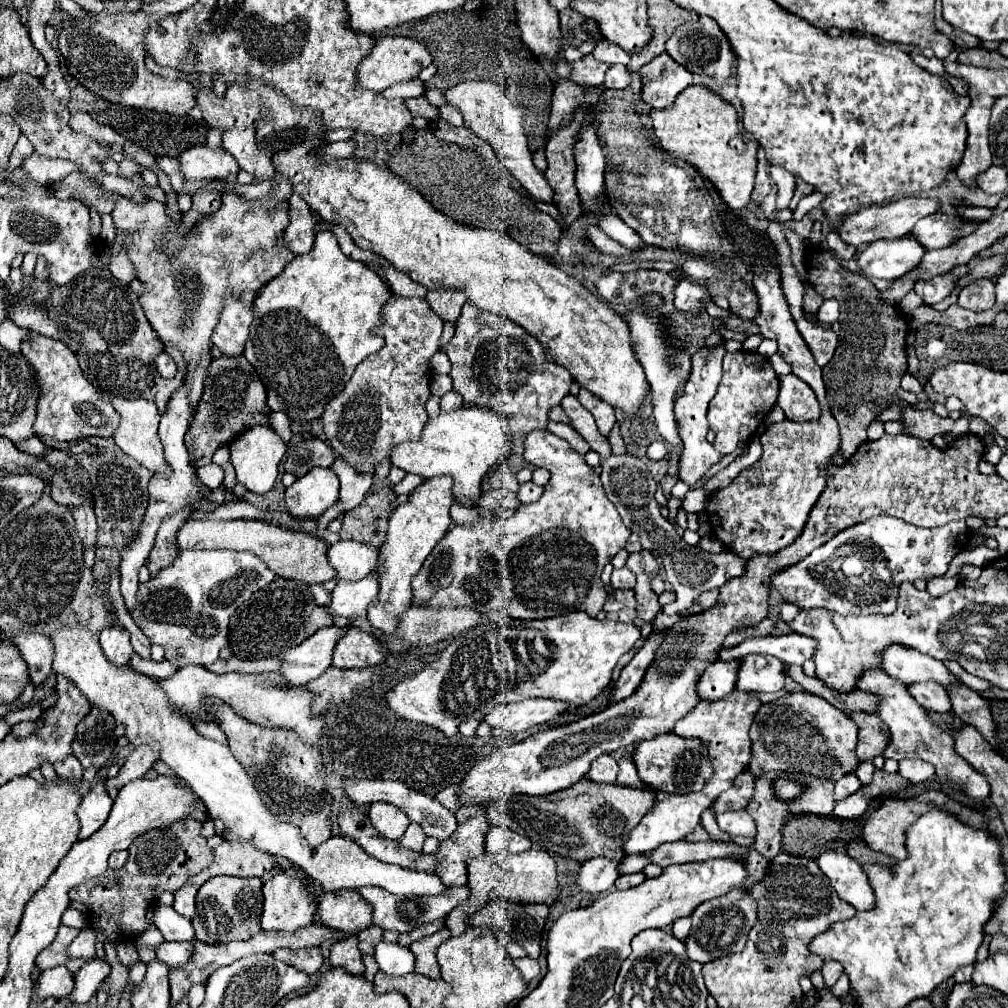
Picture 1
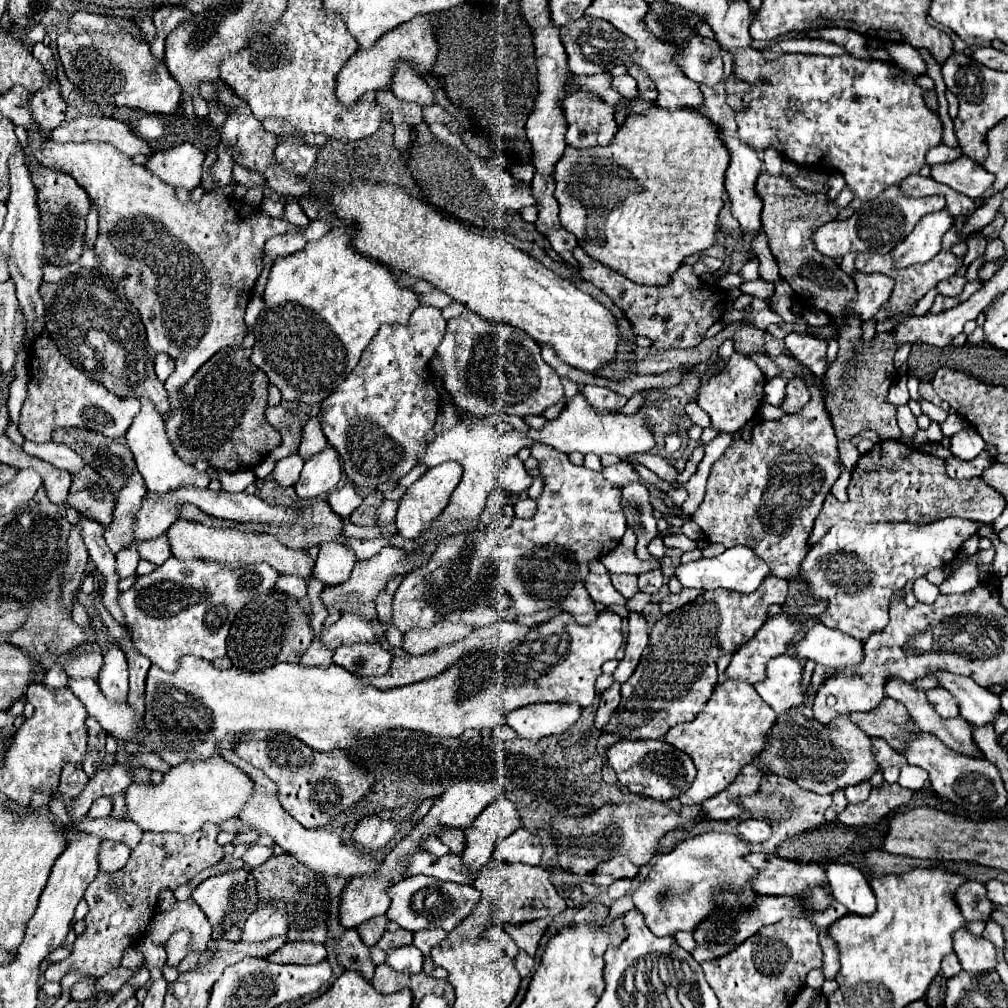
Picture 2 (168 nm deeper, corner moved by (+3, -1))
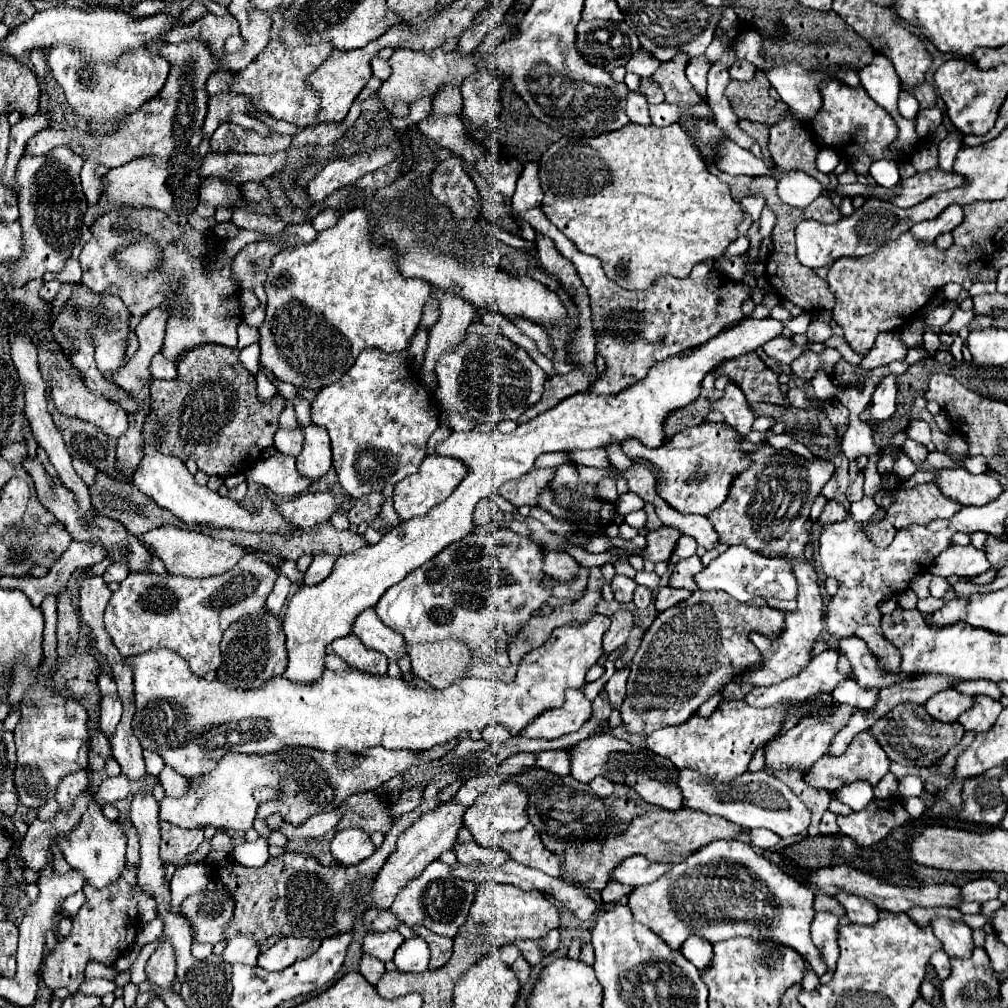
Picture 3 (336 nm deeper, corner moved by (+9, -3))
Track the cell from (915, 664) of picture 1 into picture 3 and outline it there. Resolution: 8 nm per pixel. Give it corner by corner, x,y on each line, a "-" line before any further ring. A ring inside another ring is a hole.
977,694
973,698
973,706
959,716
959,722
963,724
965,730
987,732
995,724
1001,710
1003,710
1003,706
997,700

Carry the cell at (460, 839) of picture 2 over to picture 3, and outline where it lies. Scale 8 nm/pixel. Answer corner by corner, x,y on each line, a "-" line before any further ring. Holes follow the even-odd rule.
457,842
453,846
453,852
457,856
457,860
461,864
503,864
507,858
507,854
503,854
503,850
499,848
481,848
477,842

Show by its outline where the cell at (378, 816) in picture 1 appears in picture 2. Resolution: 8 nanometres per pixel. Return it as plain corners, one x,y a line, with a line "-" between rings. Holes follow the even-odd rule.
365,816
357,822
355,830
351,832
351,842
357,844
361,850
379,850
387,846
387,842
395,836
397,826
391,820
381,820
377,816

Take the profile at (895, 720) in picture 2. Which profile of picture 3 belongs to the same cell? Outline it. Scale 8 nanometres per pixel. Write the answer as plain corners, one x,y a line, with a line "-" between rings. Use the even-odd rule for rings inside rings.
899,704
889,714
883,716
883,744
881,746
883,746
883,750
887,752
887,756
893,762
899,762
901,766
919,766
921,768
921,766
929,766
929,764
939,762
949,752
949,748
959,744
959,740
963,738
963,732
965,732
965,728
959,722
939,722
939,720
933,720
925,712
925,706

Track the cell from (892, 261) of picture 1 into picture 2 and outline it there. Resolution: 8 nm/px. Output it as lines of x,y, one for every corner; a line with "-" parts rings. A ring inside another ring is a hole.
943,208
941,212
933,212
923,216
923,220
913,228
913,232
903,240
891,256
895,258
897,268
907,268
913,264
925,264
935,258
941,250
943,234
953,226
953,216

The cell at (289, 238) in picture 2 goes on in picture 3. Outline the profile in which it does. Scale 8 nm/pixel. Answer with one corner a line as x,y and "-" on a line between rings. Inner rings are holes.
253,242
247,244
233,260
233,274
241,288
253,290
265,282
265,274
271,266
271,258
281,252
275,242

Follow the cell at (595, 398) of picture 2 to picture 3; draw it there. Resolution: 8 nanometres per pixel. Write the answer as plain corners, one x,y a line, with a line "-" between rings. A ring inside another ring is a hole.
505,198
505,210
509,216
519,216
537,232
549,236
555,242
555,248
575,264
589,292
597,354
601,354
607,364
607,376
589,388
593,394
615,396
623,392
625,388
637,384
639,378
647,376
655,362
675,356
685,348
701,346
701,342
707,342
719,334
719,330
723,330
727,324
737,324
737,320
743,318
741,302
749,298
747,288
741,282
729,280
719,270
713,270
709,262
697,264
687,278
663,276
659,278
659,286
655,286
655,290
631,292
607,278
599,258
579,252
573,242
547,220
541,206
517,214
511,208
511,200

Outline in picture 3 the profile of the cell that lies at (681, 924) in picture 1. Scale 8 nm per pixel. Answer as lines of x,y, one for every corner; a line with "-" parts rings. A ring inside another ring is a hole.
699,936
687,938
687,942
683,942
683,946
681,946
681,954
691,964
695,964
699,970
703,970
703,966
707,966
707,962
711,962
711,950
713,950
713,946

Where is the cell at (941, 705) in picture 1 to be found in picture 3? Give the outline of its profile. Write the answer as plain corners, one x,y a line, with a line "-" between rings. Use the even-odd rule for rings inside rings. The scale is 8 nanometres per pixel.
947,688
947,690
933,694
925,702
925,710
935,720
955,722
959,718
959,714
963,714
963,710
967,710
971,706
971,698
973,696
965,696
953,688

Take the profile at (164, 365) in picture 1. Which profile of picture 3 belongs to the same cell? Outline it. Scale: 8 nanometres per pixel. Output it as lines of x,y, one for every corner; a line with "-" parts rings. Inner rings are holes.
163,354
153,356
149,370
151,370
151,378
155,380
173,380
177,376
177,366
173,362
167,362

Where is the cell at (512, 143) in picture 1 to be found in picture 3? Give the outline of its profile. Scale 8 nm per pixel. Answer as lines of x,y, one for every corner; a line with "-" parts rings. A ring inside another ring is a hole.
375,56
375,58
371,60
371,68
373,68
373,76
379,78
379,80
383,80
383,82
391,76
391,66
387,64
387,60
383,60
383,58
379,58
379,56

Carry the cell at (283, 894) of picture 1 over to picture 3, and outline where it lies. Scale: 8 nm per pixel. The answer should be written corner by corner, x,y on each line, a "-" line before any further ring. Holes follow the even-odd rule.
249,934
233,936
227,942
227,948
223,950
225,962
241,962
241,964
255,966
257,964
257,956
259,956
259,946
257,946
255,938
249,936

